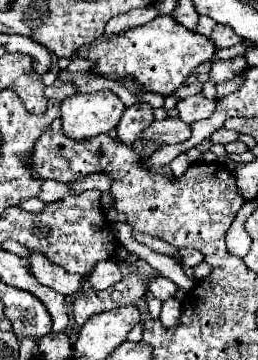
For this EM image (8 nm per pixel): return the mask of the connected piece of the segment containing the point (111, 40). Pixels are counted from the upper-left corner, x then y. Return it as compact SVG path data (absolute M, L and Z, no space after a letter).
M155 17L137 29L129 29L117 37L101 37L77 51L79 57L95 61L95 73L107 79L133 77L139 85L143 85L145 91L159 93L163 97L175 93L191 75L191 71L203 61L211 59L213 53L215 45L205 35L191 33L171 17Z

